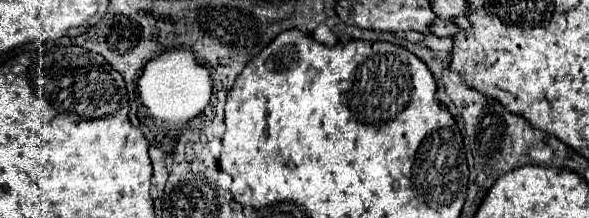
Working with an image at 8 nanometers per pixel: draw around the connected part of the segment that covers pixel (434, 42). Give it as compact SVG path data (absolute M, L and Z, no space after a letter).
M428 33L428 35L426 35L426 39L422 41L422 45L448 57L448 55L450 55L450 51L452 51L452 37L436 37L436 35Z

